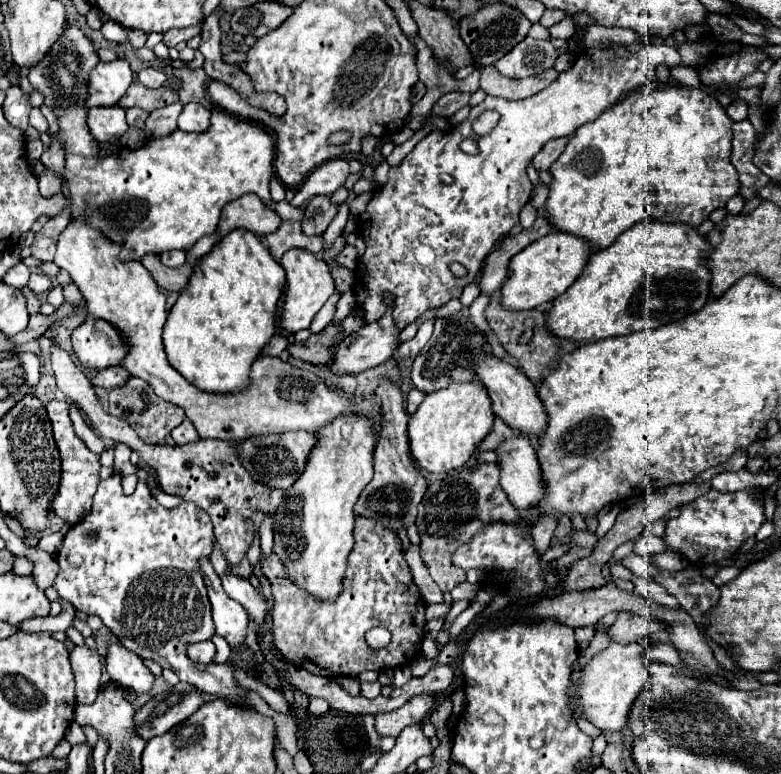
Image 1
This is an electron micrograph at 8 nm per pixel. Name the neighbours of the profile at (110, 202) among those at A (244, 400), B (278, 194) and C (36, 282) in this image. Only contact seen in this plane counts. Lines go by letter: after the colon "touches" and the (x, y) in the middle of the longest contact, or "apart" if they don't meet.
A: touches (107, 237)
B: touches (269, 189)
C: apart

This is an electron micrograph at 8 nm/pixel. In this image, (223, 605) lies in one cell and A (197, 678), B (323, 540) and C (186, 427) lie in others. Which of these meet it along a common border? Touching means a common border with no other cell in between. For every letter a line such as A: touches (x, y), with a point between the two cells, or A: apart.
A: touches (207, 593)
B: apart
C: apart

